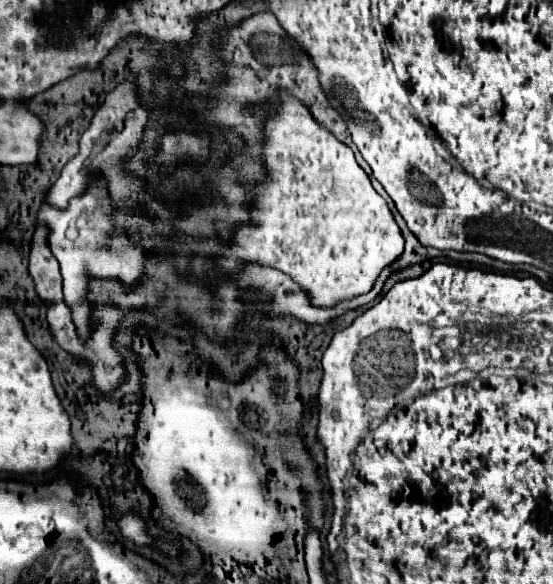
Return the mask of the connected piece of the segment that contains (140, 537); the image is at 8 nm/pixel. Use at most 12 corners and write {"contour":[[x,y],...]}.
{"contour":[[133,514],[119,520],[125,538],[149,544],[145,522]]}

